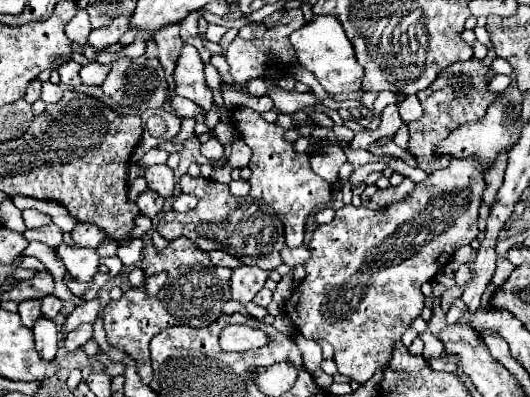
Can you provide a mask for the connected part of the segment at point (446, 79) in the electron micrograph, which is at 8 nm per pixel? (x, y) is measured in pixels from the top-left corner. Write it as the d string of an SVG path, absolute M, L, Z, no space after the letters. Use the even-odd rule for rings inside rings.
M467 59L465 63L453 63L451 67L443 69L435 83L431 83L427 89L419 91L417 97L421 101L421 107L423 107L423 117L419 121L411 121L407 123L409 127L409 151L411 155L415 155L419 167L425 171L425 173L433 173L433 171L439 171L439 169L445 169L451 161L449 155L439 155L435 149L439 145L439 141L447 139L451 131L455 131L459 125L463 123L469 123L469 121L479 121L487 107L503 97L501 91L491 91L489 89L489 81L493 77L493 69L489 65L483 63L485 59Z

